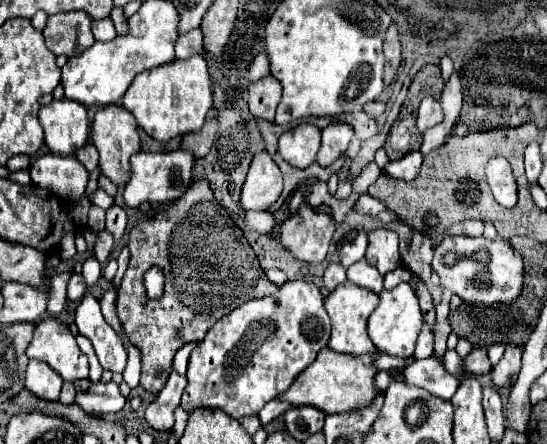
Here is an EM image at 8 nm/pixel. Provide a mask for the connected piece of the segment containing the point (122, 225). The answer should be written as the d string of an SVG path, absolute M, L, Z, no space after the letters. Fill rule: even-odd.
M112 205L108 211L106 211L106 231L110 231L114 235L114 241L118 245L118 241L122 239L124 231L126 231L126 211L118 205Z

